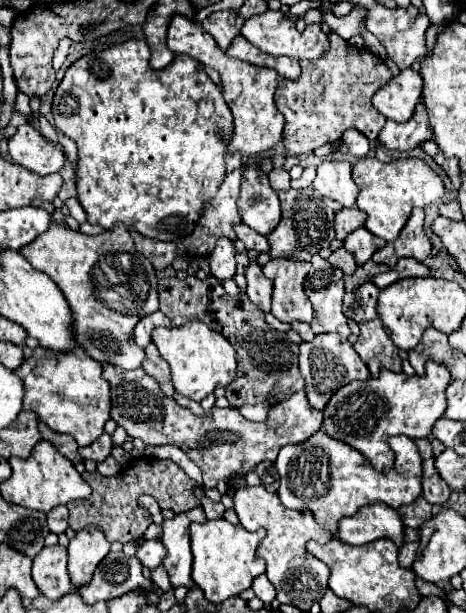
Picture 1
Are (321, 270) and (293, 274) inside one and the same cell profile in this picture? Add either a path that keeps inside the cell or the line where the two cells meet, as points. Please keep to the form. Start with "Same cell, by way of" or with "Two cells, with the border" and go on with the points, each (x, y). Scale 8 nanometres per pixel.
Two cells, with the border (310, 262), (311, 270), (309, 270), (308, 276), (304, 281), (304, 291), (312, 302), (314, 310), (314, 318), (310, 324)

